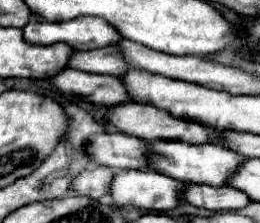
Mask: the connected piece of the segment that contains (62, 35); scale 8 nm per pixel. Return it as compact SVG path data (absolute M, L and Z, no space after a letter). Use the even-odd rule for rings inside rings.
M76 17L72 21L50 23L42 19L32 19L22 29L24 39L32 45L52 45L52 43L66 43L72 49L96 49L108 47L120 41L122 37L112 29L106 21L98 17Z

